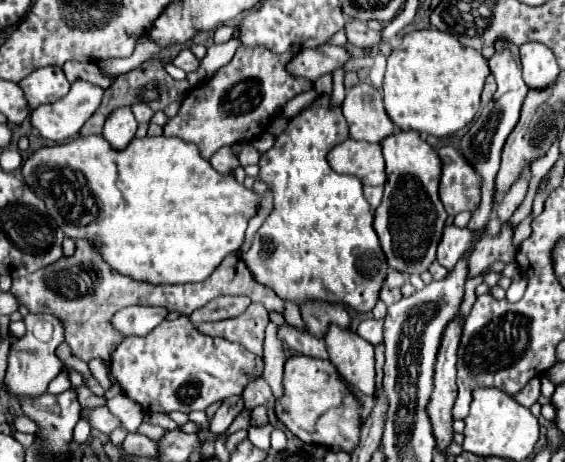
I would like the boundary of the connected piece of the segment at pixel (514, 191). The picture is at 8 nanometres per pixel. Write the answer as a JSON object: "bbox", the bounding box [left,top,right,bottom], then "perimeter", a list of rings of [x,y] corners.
{"bbox":[496,176,530,220],"perimeter":[[[522,176],[512,188],[510,192],[501,198],[496,207],[496,216],[500,220],[508,220],[512,216],[512,212],[522,204],[524,196],[526,196],[526,190],[528,190],[528,184],[530,184],[530,176]]]}

